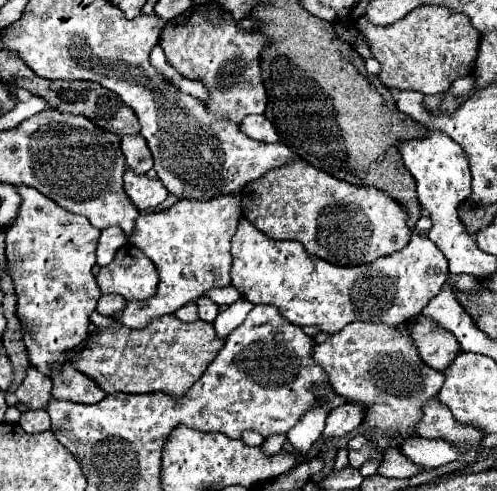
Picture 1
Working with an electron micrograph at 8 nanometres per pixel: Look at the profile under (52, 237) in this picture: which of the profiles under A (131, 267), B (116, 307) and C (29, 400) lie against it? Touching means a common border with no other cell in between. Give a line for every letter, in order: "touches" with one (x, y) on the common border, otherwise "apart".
A: touches (97, 285)
B: touches (97, 301)
C: touches (40, 370)

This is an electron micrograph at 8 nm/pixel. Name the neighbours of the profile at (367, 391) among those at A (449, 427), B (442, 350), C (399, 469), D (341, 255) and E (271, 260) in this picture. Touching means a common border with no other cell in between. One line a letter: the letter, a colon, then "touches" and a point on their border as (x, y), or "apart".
A: touches (422, 415)
B: touches (418, 351)
C: touches (384, 456)
D: apart
E: touches (370, 321)

